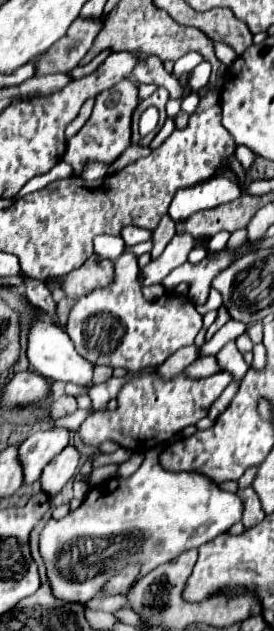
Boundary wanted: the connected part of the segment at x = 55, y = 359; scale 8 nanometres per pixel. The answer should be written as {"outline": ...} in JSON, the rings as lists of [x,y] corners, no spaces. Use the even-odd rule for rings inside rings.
{"outline":[[[36,320],[32,330],[30,330],[30,338],[28,338],[28,360],[30,366],[36,374],[44,374],[46,378],[50,378],[52,382],[72,382],[84,388],[92,388],[92,364],[84,362],[84,358],[80,358],[80,354],[76,354],[72,340],[68,338],[68,334],[64,334],[64,330],[60,330],[54,324],[48,324],[44,320]]]}

